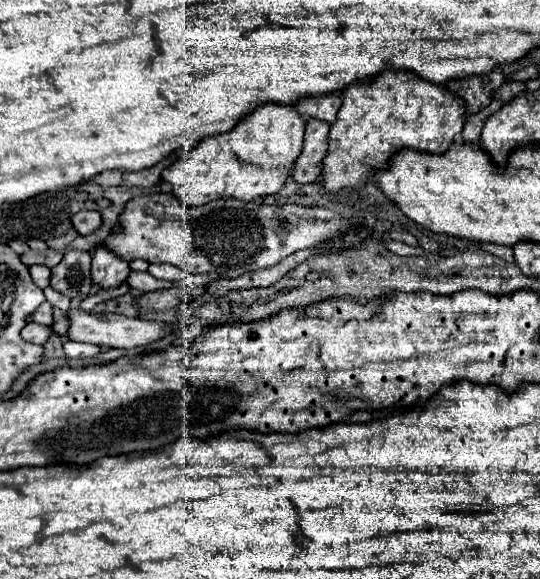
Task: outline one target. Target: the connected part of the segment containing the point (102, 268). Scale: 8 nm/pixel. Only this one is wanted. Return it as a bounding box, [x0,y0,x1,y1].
[91,246,129,288]

